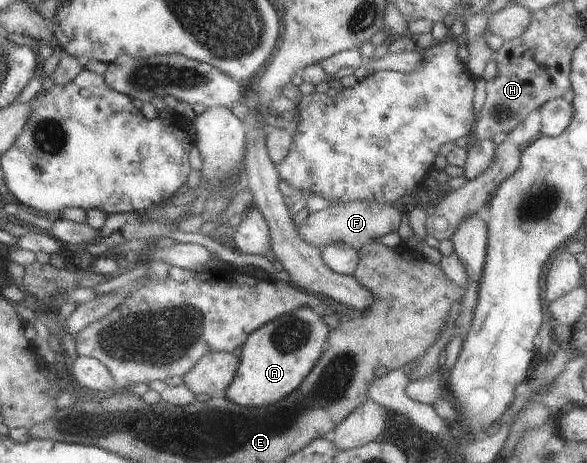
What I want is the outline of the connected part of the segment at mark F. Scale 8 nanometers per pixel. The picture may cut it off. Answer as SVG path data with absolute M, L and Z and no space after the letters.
M354 200L353 202L340 202L326 207L316 213L308 214L303 222L296 224L300 237L310 245L324 249L331 243L345 243L355 250L359 250L368 242L398 230L400 224L405 222L404 213L392 204L381 204L370 200Z

